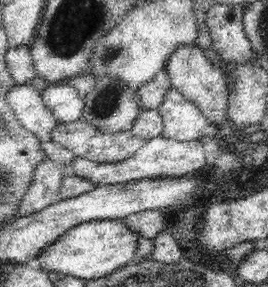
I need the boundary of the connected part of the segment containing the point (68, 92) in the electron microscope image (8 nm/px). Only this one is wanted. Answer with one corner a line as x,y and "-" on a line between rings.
56,83
41,91
46,108
54,114
58,124
70,123
82,118
84,100
68,83

